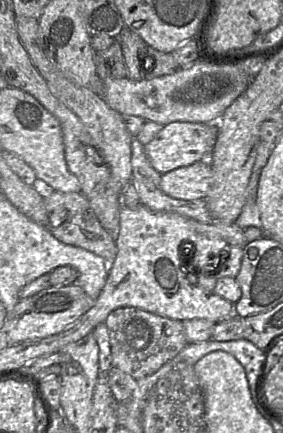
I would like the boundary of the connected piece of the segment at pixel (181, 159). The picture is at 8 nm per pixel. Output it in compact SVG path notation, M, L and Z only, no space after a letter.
M171 122L164 125L155 137L144 145L152 167L160 174L183 166L190 166L204 158L211 158L217 140L217 123Z

